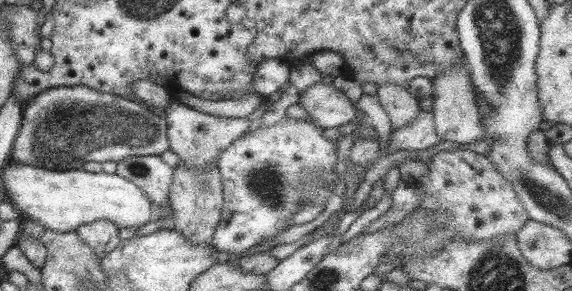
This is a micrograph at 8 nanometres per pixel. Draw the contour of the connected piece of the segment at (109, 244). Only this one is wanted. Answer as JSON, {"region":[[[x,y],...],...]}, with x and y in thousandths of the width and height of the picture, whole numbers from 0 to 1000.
{"region":[[[175,756],[142,773],[133,797],[163,856],[170,887],[178,887],[210,838],[208,790],[198,763]]]}

